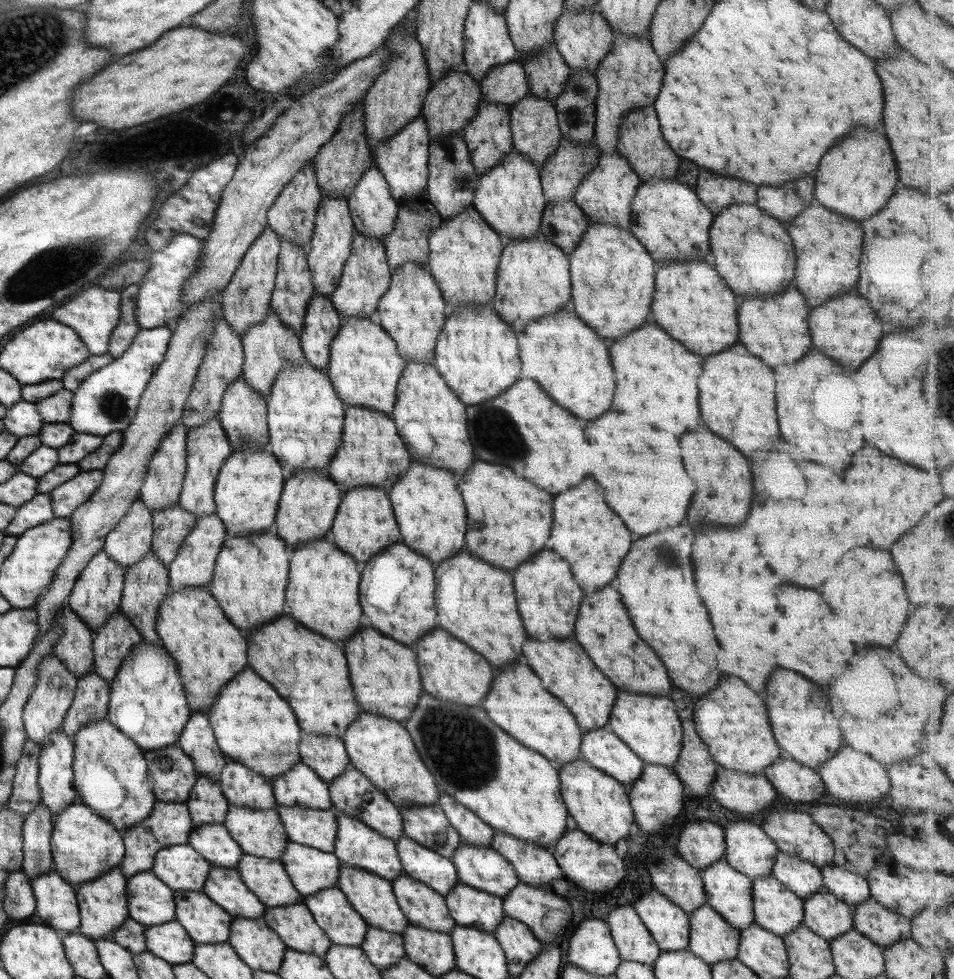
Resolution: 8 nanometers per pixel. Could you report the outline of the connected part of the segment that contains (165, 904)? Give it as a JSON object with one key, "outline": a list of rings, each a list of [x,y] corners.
{"outline":[[[150,870],[127,877],[129,917],[144,928],[175,920],[173,891]]]}

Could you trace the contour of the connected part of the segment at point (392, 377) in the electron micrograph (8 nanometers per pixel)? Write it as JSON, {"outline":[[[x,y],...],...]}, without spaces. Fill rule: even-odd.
{"outline":[[[349,317],[349,319],[342,321],[339,332],[329,346],[329,364],[326,373],[335,395],[345,406],[367,407],[367,409],[373,409],[391,416],[393,405],[395,405],[397,379],[403,372],[405,363],[407,360],[397,353],[395,342],[378,325],[375,318]]]}

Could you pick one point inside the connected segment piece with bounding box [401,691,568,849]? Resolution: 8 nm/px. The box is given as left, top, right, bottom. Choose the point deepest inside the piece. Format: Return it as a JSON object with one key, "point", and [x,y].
{"point":[512,789]}

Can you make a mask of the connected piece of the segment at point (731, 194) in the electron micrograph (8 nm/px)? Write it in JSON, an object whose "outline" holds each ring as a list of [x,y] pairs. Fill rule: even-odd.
{"outline":[[[699,169],[694,191],[699,201],[716,215],[727,205],[737,203],[755,204],[755,186],[727,176],[715,176],[705,169]]]}

